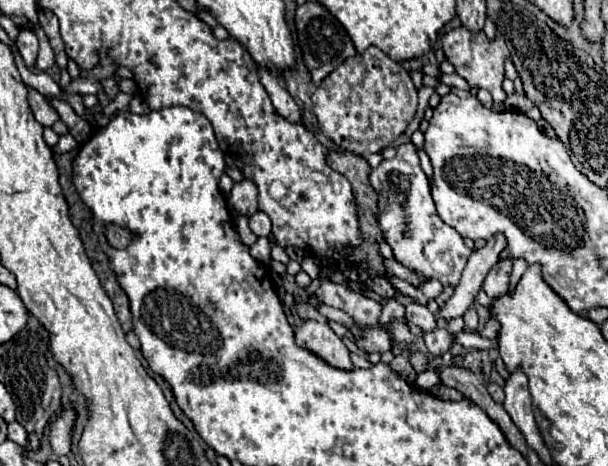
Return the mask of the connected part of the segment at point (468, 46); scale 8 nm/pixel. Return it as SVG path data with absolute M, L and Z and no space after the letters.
M460 26L446 32L440 40L442 40L442 50L446 54L446 60L454 64L456 74L460 74L470 86L486 88L492 94L494 102L502 104L506 100L506 92L502 90L502 80L504 80L504 62L510 58L510 50L506 48L502 34L496 34L494 40L488 40L482 30L472 32Z

